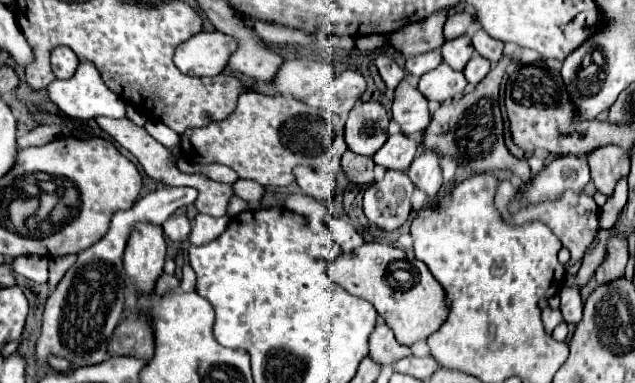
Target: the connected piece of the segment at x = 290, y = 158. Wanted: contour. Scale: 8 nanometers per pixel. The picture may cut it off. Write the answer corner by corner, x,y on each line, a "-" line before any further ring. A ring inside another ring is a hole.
244,92
238,98
236,110
228,118
220,122
210,122
208,126
186,130
180,136
180,146
182,146
182,158
190,164
224,164
230,166
240,178
254,180
264,188
280,188
294,182
292,168
298,164
338,174
340,156
346,152
344,120
340,116
322,112
318,108
310,108
308,104
294,100
290,96
264,96
256,92

